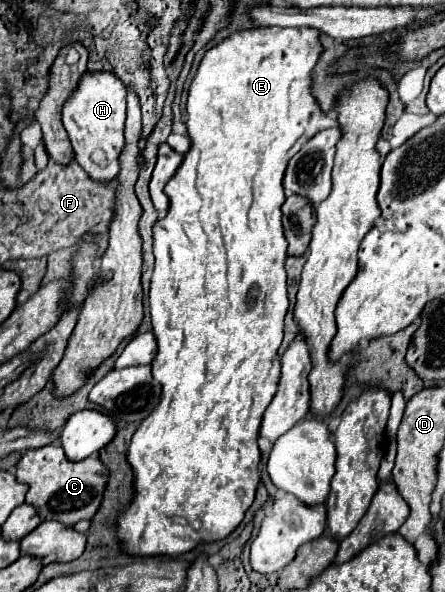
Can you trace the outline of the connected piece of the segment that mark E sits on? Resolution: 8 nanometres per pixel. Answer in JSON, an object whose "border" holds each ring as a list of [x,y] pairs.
{"border":[[[251,28],[243,32],[231,34],[227,40],[211,48],[193,78],[189,100],[187,100],[187,130],[191,136],[191,150],[187,152],[181,168],[167,184],[165,192],[171,200],[171,208],[165,220],[159,220],[153,228],[153,254],[155,268],[151,276],[151,292],[149,292],[149,308],[151,308],[151,324],[157,340],[157,356],[151,362],[153,378],[161,384],[161,398],[157,408],[141,422],[137,432],[131,438],[127,450],[127,462],[133,470],[133,490],[135,496],[123,514],[117,518],[117,538],[121,542],[121,550],[129,556],[181,556],[191,552],[203,542],[217,542],[227,538],[245,518],[245,512],[255,500],[255,492],[259,486],[259,462],[261,450],[257,446],[259,426],[265,408],[273,400],[277,392],[277,382],[281,376],[281,364],[277,350],[283,340],[283,318],[289,308],[287,300],[287,284],[285,284],[285,268],[283,262],[287,258],[287,240],[283,236],[281,226],[281,206],[285,202],[283,192],[283,174],[287,162],[301,150],[301,146],[325,128],[339,127],[339,122],[331,116],[325,116],[315,98],[311,96],[311,70],[315,68],[323,48],[319,42],[319,30],[315,28]]]}

